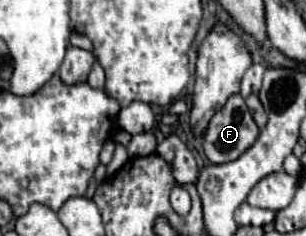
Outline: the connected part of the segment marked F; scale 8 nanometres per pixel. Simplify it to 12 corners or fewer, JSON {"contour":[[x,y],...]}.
{"contour":[[241,94],[215,112],[203,148],[211,164],[237,160],[259,136]]}

